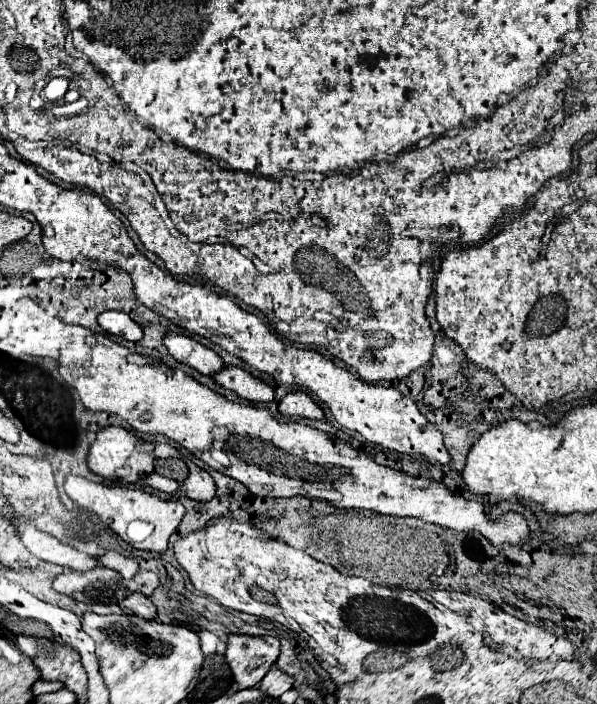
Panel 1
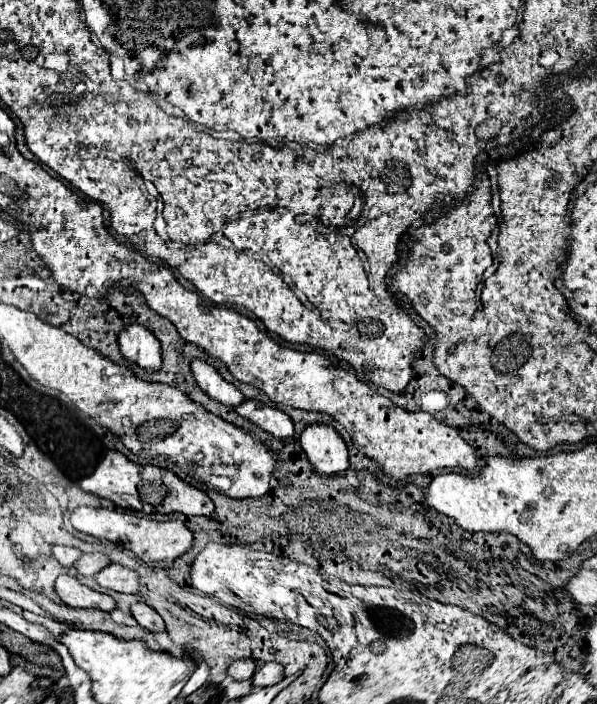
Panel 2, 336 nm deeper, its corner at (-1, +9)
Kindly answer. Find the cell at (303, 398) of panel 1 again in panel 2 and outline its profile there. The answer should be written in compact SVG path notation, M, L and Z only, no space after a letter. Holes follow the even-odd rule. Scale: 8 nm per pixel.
M307 425L301 433L301 447L321 475L335 475L347 469L347 445L331 425Z

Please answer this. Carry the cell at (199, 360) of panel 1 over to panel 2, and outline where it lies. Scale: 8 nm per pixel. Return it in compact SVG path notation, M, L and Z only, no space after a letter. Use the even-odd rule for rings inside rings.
M197 359L197 361L193 361L191 367L193 367L193 377L195 377L197 385L211 399L215 399L223 405L231 405L231 407L237 407L243 401L241 391L233 383L227 383L211 363L207 363L203 359Z

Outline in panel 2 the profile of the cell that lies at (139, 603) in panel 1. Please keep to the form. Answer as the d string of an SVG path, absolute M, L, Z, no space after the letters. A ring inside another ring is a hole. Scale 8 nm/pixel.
M135 603L135 605L131 605L131 615L137 619L137 623L143 627L143 629L147 629L147 631L163 631L165 629L165 623L163 623L163 619L161 619L161 615L153 609L153 607L149 607L149 605L145 605L145 603Z

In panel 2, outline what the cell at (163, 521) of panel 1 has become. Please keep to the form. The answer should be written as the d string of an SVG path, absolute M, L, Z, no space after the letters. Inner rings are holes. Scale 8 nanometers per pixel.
M77 507L71 513L71 525L77 531L89 533L97 539L105 539L105 541L113 541L123 545L125 549L133 551L137 557L141 557L141 561L145 563L165 563L165 561L173 561L179 555L187 553L191 543L193 543L193 533L185 527L183 521L173 519L173 521L153 521L153 519L145 519L139 517L133 511L113 511L113 509L103 509L103 507Z

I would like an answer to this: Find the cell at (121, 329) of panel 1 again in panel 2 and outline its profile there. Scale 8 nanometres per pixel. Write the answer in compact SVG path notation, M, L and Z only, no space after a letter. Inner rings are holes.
M129 323L125 329L121 329L119 349L125 359L137 363L143 369L161 367L161 343L141 323Z

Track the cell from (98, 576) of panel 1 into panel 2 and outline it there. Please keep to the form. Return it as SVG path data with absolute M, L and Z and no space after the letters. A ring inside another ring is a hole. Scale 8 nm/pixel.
M59 575L55 581L55 591L61 597L61 601L71 607L83 607L83 609L93 607L109 613L115 609L113 597L85 587L77 577L71 577L71 575Z

